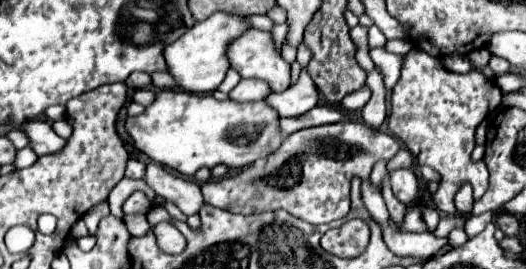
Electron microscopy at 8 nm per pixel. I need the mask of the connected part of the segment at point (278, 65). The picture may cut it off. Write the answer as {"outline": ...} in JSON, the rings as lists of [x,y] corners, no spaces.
{"outline":[[[245,30],[227,48],[227,60],[241,78],[265,80],[273,92],[289,88],[289,64],[275,52],[269,32]]]}

